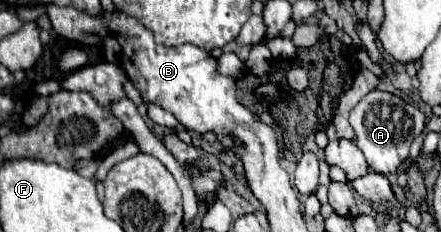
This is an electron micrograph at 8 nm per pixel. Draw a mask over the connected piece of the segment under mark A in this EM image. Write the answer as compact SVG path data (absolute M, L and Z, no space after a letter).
M371 90L351 110L349 122L355 130L355 142L361 148L361 152L365 154L369 168L379 174L393 174L407 160L413 138L423 132L425 114L419 108L407 104L405 100L401 100L389 92Z

